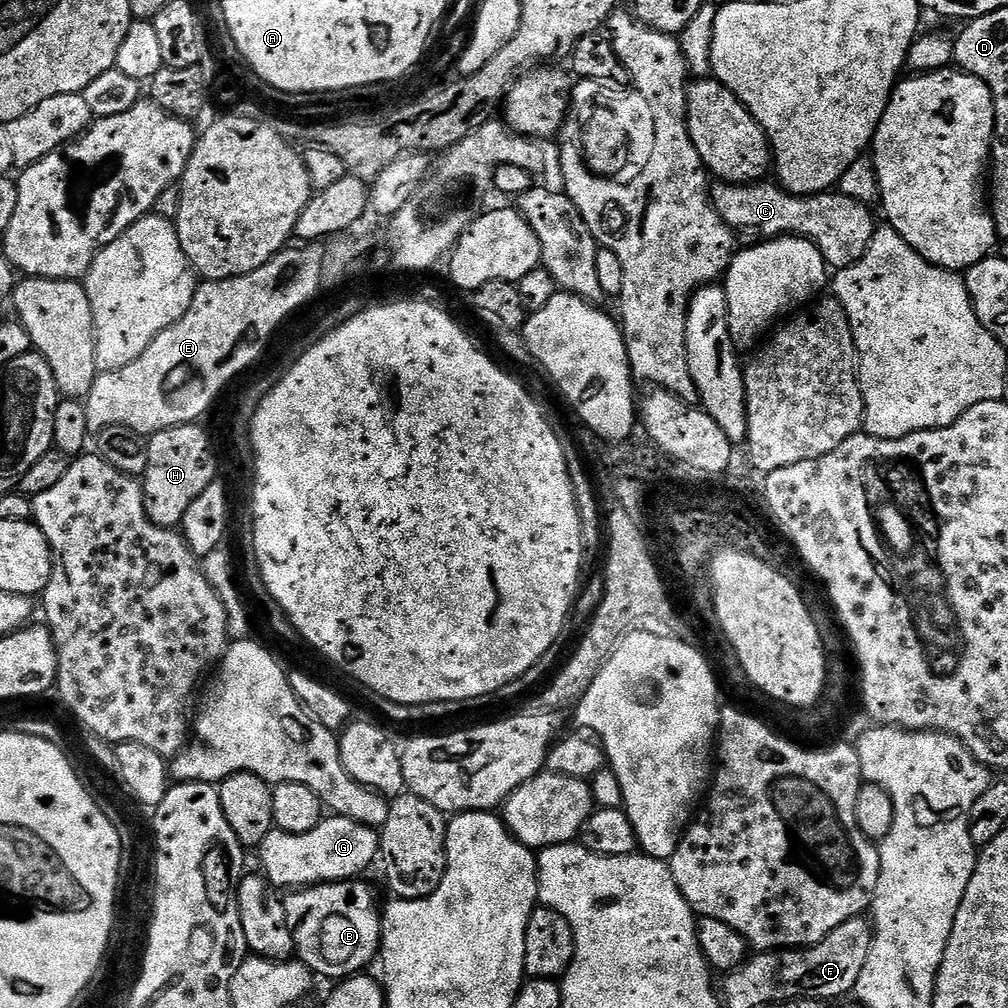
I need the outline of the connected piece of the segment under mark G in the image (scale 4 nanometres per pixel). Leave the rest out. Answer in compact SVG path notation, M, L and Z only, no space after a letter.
M329 815L321 820L320 825L306 834L286 834L274 830L259 845L260 864L263 875L277 890L297 890L309 888L312 885L333 884L336 881L355 881L363 877L368 867L377 863L380 854L380 834L377 829L367 828L365 824L354 822L345 816Z

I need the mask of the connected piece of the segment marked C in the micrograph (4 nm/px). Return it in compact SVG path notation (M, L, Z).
M779 183L711 185L712 205L718 210L725 226L741 245L765 244L780 236L801 236L809 240L822 254L829 269L839 270L856 264L866 254L876 234L878 221L872 217L873 209L835 191L819 192L816 196L793 196Z

